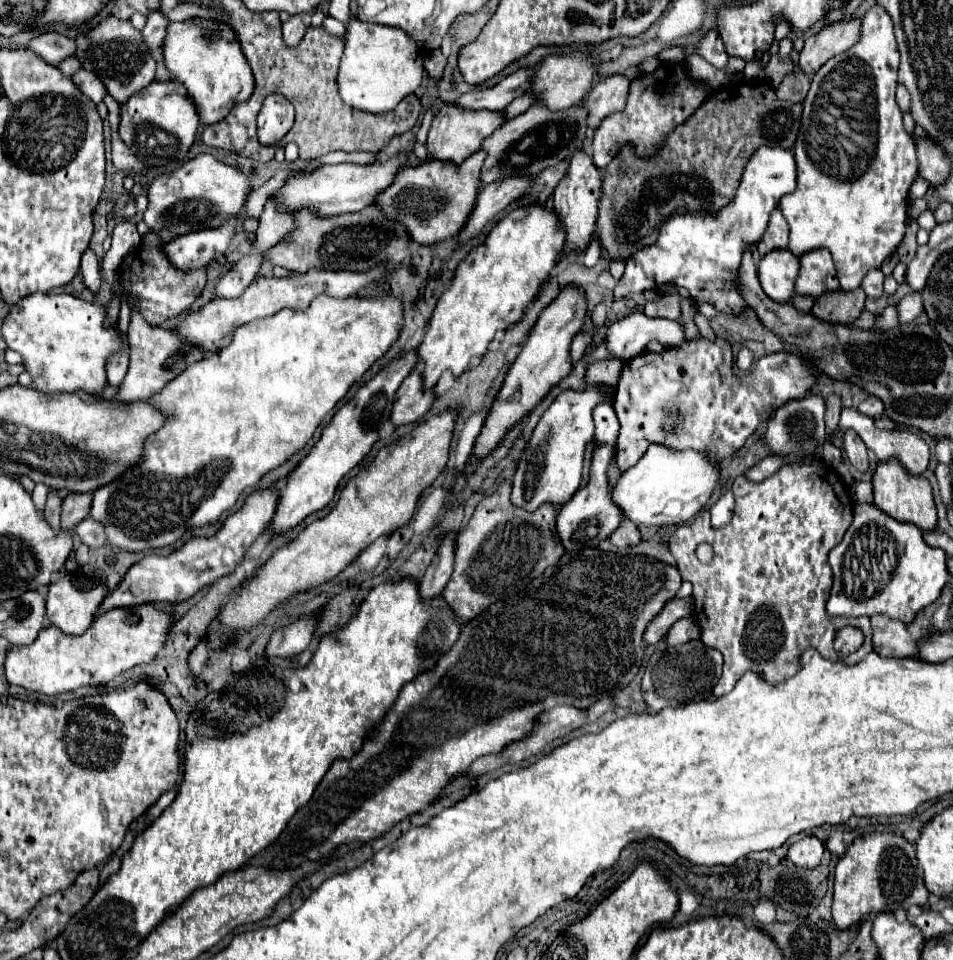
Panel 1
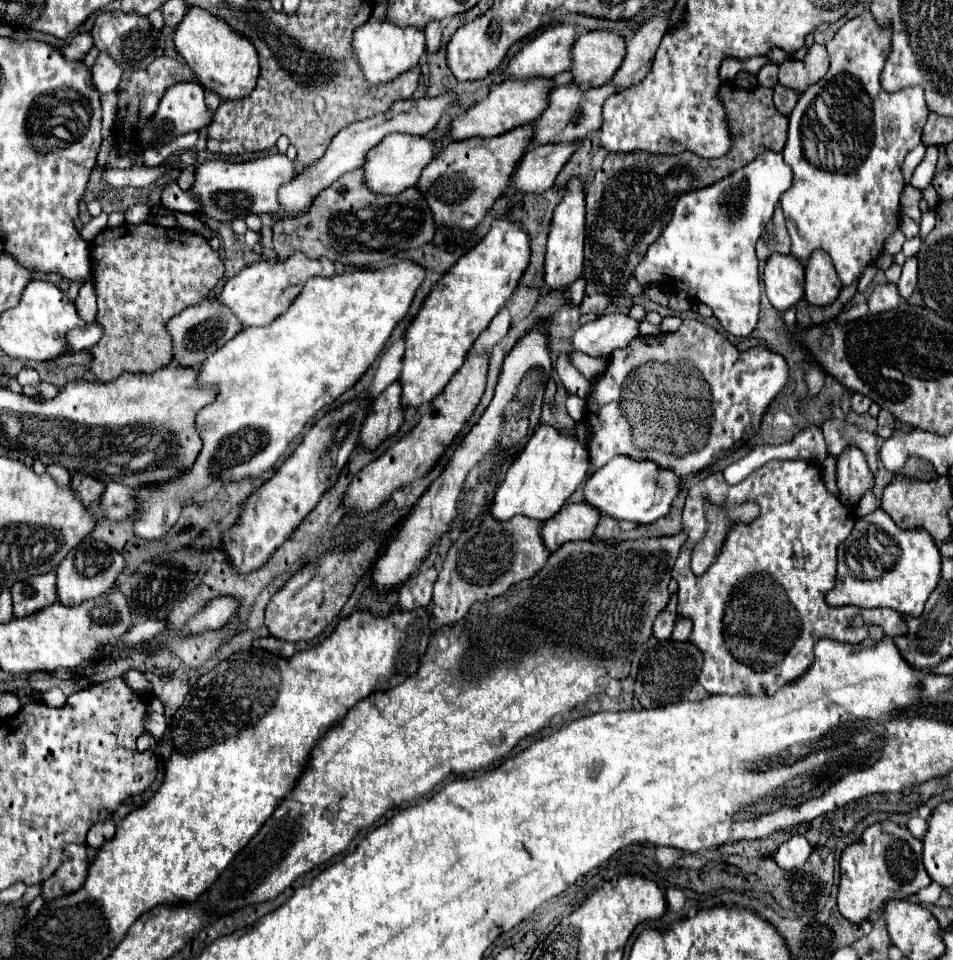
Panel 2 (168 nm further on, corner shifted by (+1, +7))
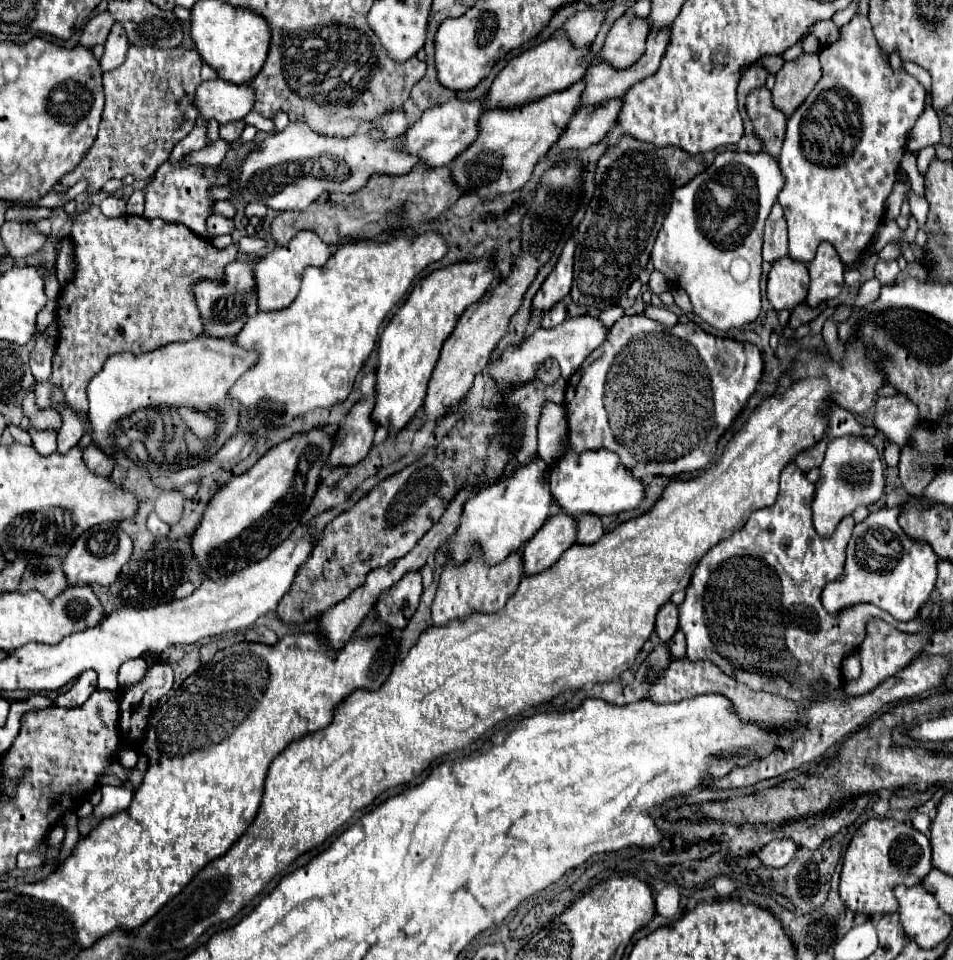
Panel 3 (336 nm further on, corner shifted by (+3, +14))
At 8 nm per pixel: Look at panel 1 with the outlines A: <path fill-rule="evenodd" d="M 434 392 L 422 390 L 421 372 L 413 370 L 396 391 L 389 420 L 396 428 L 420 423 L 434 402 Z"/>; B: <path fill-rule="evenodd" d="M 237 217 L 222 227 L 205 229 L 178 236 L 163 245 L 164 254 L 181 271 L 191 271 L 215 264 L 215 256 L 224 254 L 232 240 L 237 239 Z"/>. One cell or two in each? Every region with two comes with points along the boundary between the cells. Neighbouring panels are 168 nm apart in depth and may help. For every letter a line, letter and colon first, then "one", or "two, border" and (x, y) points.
A: one
B: one

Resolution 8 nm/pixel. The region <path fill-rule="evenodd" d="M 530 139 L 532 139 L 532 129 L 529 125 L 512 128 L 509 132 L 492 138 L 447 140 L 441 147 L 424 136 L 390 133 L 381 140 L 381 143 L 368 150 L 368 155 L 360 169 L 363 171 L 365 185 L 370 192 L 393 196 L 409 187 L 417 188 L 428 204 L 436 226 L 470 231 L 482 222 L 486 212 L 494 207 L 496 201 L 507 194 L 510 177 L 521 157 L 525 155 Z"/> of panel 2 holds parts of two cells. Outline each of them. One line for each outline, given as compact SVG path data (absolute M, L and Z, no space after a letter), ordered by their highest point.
M524 125L492 138L447 140L439 147L438 154L423 168L419 181L414 184L428 204L436 226L460 231L476 228L496 201L507 194L510 177L525 155L530 139L532 129Z
M390 133L381 140L381 143L368 150L368 155L360 167L365 185L375 194L397 195L409 187L414 187L423 168L438 154L438 151L439 147L432 139L407 133Z

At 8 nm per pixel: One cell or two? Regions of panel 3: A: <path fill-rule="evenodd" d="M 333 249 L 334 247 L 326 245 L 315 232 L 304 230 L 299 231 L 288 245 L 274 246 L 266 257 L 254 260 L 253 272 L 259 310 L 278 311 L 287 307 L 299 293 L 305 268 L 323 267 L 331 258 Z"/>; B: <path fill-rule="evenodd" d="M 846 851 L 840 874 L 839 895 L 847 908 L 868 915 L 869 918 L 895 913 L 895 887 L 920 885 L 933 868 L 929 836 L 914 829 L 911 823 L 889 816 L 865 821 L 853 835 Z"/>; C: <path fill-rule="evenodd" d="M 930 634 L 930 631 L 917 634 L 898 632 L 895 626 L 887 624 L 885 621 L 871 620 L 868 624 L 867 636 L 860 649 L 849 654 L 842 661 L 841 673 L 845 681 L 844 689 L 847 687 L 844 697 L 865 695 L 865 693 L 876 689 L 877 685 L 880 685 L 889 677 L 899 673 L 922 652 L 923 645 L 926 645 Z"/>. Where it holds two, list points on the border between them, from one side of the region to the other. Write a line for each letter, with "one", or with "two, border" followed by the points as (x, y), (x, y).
A: one
B: one
C: two, border (857, 651), (861, 665), (860, 674), (856, 678), (845, 681)

